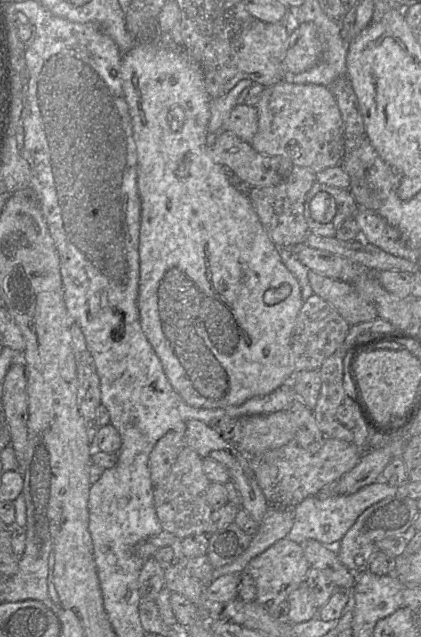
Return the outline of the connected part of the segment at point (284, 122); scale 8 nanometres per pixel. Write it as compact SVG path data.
M281 81L265 88L255 107L259 117L258 131L250 145L256 151L264 155L285 157L294 166L309 168L316 174L340 165L345 154L344 123L337 102L328 87Z

